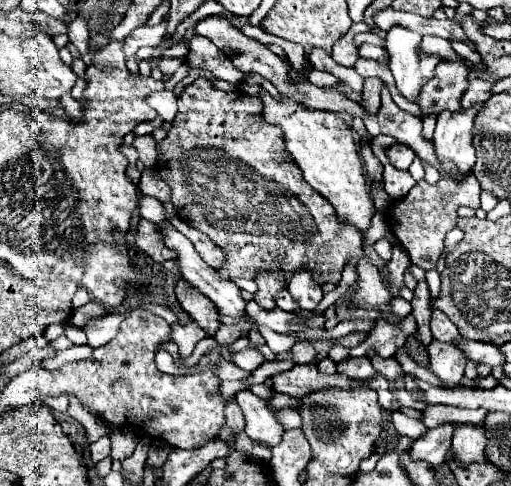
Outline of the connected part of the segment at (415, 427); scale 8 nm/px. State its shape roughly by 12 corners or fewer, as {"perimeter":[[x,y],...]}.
{"perimeter":[[392,410],[390,418],[398,434],[412,440],[428,430],[422,422],[408,418],[400,410]]}

